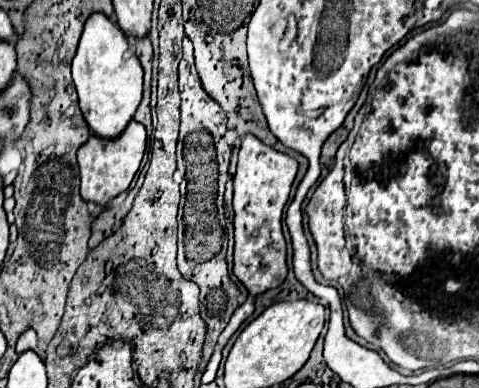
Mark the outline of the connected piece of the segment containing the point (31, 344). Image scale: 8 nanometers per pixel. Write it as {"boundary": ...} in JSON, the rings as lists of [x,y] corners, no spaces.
{"boundary":[[[28,330],[28,332],[24,332],[22,336],[20,336],[20,340],[18,340],[18,344],[16,344],[16,352],[18,354],[22,354],[22,352],[26,352],[26,350],[34,350],[42,360],[44,360],[44,350],[38,346],[38,336],[36,336],[36,332],[32,332],[32,330]]]}

